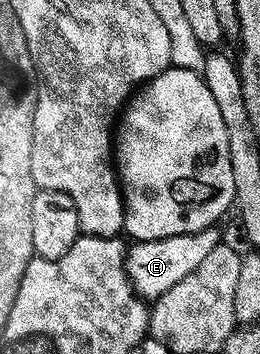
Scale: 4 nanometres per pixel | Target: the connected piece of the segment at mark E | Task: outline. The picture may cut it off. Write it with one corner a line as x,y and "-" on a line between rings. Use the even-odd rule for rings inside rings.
212,226
199,232
190,232
180,236
170,236
160,240
136,240
127,249
127,277
135,287
135,293
144,301
154,302
165,290
177,286
185,274
193,274
197,266
221,243
220,229

